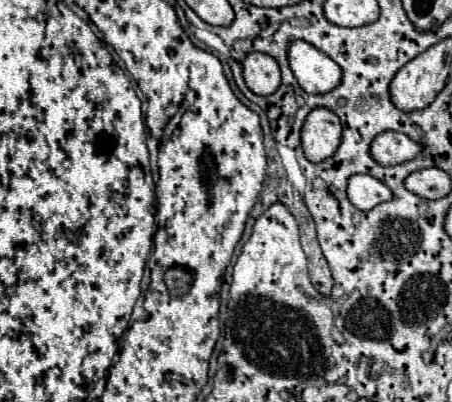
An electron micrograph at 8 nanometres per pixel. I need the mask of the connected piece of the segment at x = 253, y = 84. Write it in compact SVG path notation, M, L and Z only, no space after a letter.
M250 53L242 63L246 85L256 95L272 95L280 87L280 67L266 53Z

